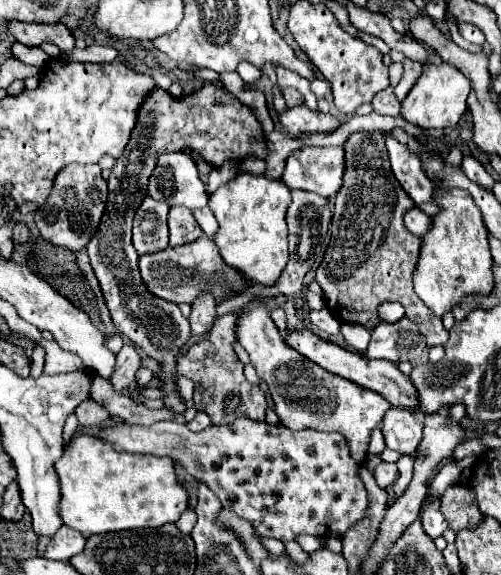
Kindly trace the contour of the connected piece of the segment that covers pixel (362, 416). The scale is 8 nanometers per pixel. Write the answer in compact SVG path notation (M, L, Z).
M262 304L248 306L248 310L240 314L236 334L240 346L248 352L258 376L268 384L280 422L292 430L314 428L320 432L344 434L348 438L352 458L362 464L368 456L370 434L390 408L388 402L372 390L360 388L354 382L344 380L342 376L330 374L328 370L316 366L312 360L304 358L292 346L288 346L284 336L272 322L268 308Z

